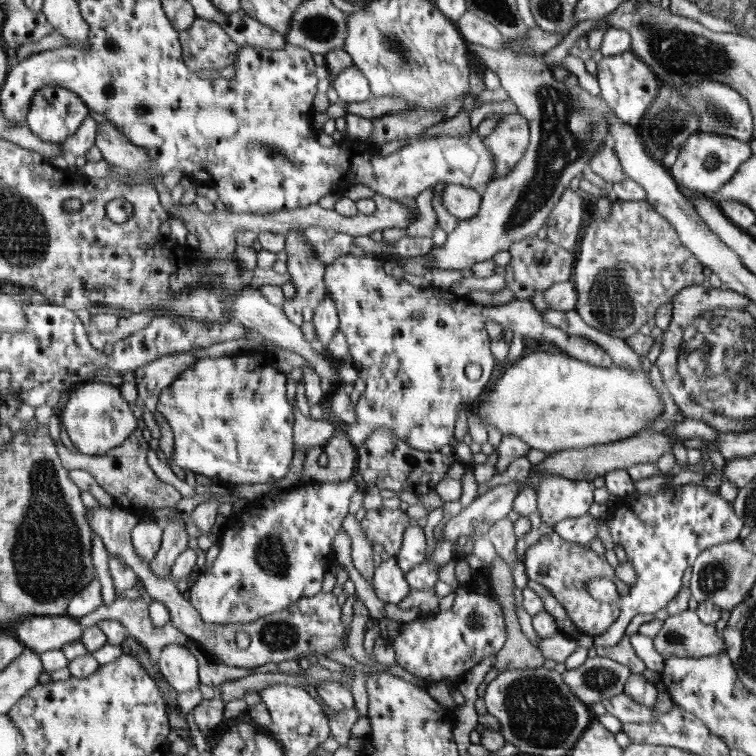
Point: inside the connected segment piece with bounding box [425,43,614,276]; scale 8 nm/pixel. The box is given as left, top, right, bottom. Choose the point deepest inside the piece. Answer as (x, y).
(567, 126)

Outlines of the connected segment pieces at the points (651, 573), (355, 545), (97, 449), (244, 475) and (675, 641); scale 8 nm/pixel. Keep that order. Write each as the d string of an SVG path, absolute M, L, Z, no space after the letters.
M691 482L681 485L669 485L656 496L632 492L626 500L618 501L610 507L605 519L596 519L590 513L578 518L568 518L558 522L554 531L564 540L588 548L597 537L598 523L607 523L614 543L620 543L628 562L634 567L638 581L630 592L621 596L621 614L604 634L593 637L594 646L616 646L625 635L630 620L638 614L655 614L666 609L678 595L682 577L687 567L693 567L695 559L708 548L739 539L743 521L734 512L732 502L720 496L719 492L710 492L702 484Z
M348 514L347 520L344 520L344 531L351 539L352 564L354 564L354 568L372 586L376 571L373 560L373 548L372 544L364 537L361 524L356 521L354 514Z
M99 382L75 386L59 419L75 448L90 456L104 456L111 448L120 446L138 427L136 415L119 387Z
M255 350L244 355L225 355L223 357L199 359L199 362L188 367L170 387L159 395L156 410L164 416L174 433L174 450L172 456L168 458L168 464L173 462L184 470L188 468L194 474L203 474L214 482L223 484L232 482L232 487L238 484L268 484L268 482L275 484L277 481L282 480L290 470L290 464L292 464L292 458L294 458L295 443L295 436L292 436L292 434L295 434L295 430L292 430L292 428L295 428L295 426L292 426L295 414L292 414L292 406L290 406L288 396L286 396L286 382L288 382L286 374L274 370L274 354L270 351Z
M692 610L670 615L664 620L653 644L665 662L673 657L700 659L727 652L724 639L716 632L716 625L704 624Z

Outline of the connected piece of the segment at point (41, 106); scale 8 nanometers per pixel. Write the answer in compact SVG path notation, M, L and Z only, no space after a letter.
M60 86L39 88L31 100L31 107L26 116L26 122L33 134L40 139L52 143L63 143L71 138L83 125L83 121L90 115L90 109L78 94Z

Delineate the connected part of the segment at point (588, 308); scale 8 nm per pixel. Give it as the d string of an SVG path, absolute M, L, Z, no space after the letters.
M647 200L619 201L610 207L608 217L595 215L586 228L580 254L575 259L572 281L578 293L575 311L585 324L603 334L624 339L638 334L662 304L687 286L707 284L704 265L686 248L676 229L654 210Z

